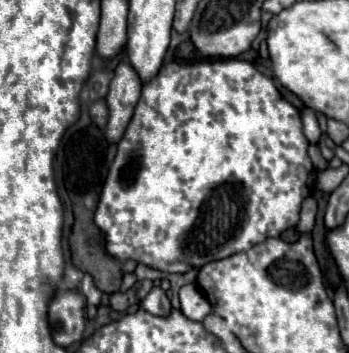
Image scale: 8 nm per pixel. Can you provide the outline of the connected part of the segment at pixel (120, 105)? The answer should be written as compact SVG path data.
M120 62L116 66L116 74L110 82L110 92L106 96L110 108L110 120L106 130L108 142L118 142L122 138L134 114L136 102L140 100L140 92L142 92L142 80L138 72L128 62Z

